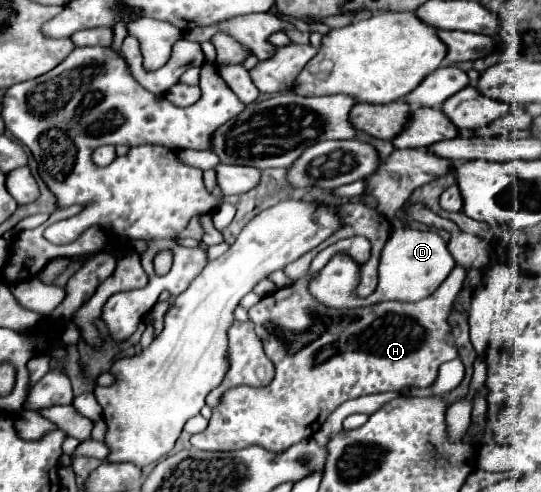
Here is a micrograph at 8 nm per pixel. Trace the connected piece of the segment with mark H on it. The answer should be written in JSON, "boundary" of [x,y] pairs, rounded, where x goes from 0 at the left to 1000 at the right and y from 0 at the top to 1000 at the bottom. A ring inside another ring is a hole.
{"boundary":[[[841,541],[828,565],[795,606],[776,614],[702,614],[677,626],[617,630],[588,618],[566,589],[573,561],[547,569],[540,581],[518,585],[492,602],[484,614],[458,630],[470,671],[488,699],[492,724],[510,744],[506,772],[495,789],[445,783],[414,797],[407,821],[396,825],[388,862],[377,878],[355,886],[355,907],[366,915],[444,915],[455,907],[488,907],[492,915],[521,919],[540,902],[580,878],[580,866],[595,862],[632,817],[699,797],[736,797],[747,785],[787,789],[806,772],[810,744],[828,736],[843,720],[843,703],[824,691],[832,679],[828,642],[835,618],[854,589],[861,547]]]}

